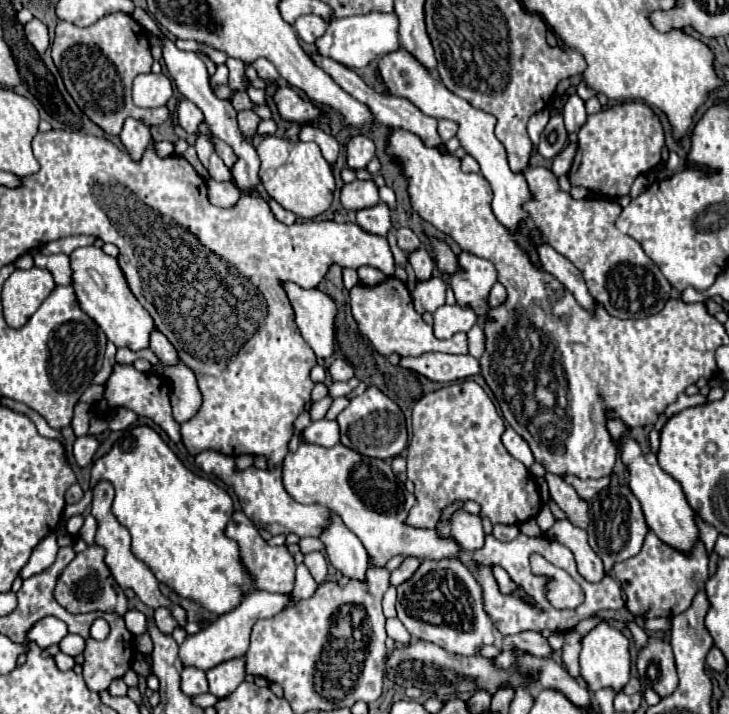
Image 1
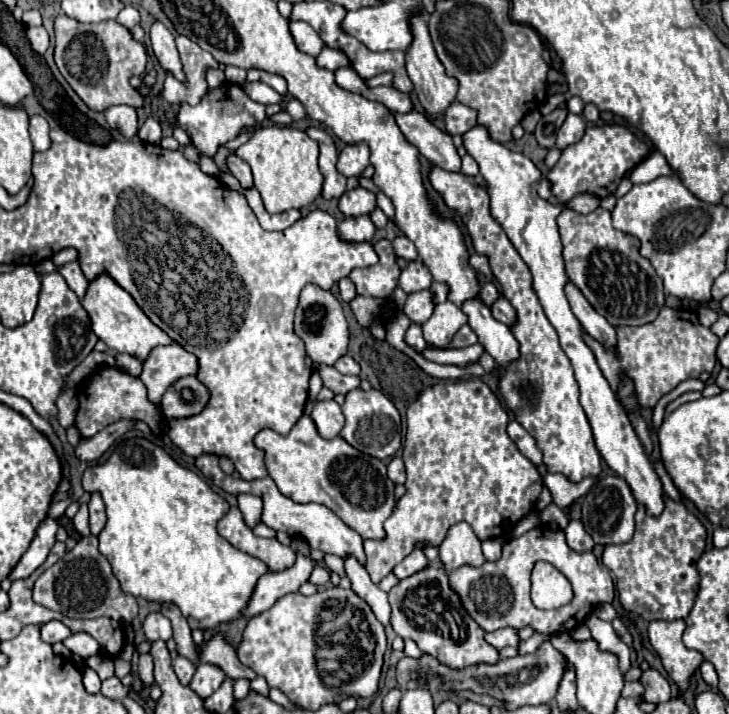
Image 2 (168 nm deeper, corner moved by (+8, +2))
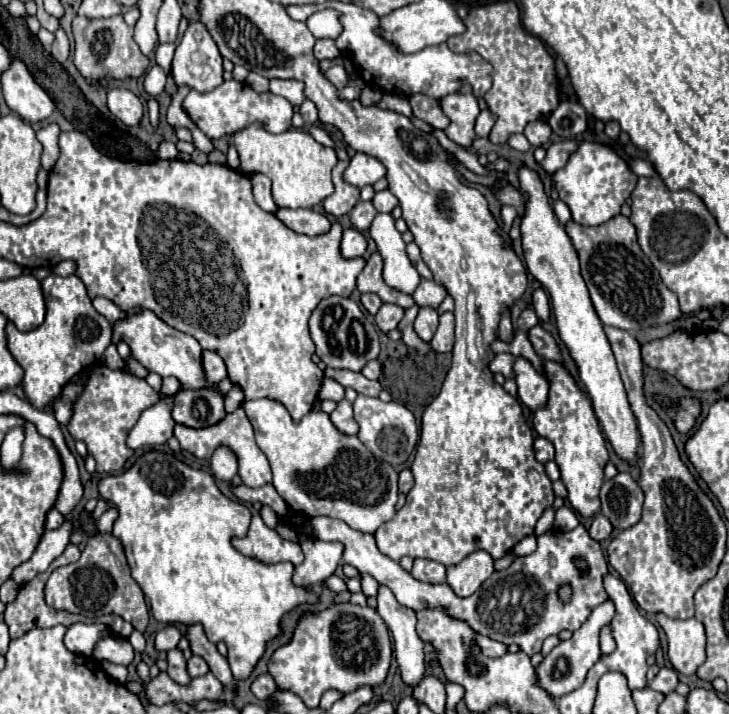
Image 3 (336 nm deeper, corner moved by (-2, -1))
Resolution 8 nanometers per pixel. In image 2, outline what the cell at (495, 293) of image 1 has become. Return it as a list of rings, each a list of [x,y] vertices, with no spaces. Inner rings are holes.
[[[500,295],[494,303],[492,303],[492,315],[494,319],[498,319],[504,325],[514,325],[514,307],[508,303],[508,299],[504,295]]]

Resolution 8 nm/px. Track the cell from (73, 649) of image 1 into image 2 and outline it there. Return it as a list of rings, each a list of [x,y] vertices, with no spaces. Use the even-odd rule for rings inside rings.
[[[74,633],[74,635],[66,637],[62,643],[66,649],[70,649],[72,655],[78,655],[82,659],[86,659],[90,655],[100,655],[100,645],[88,633]]]

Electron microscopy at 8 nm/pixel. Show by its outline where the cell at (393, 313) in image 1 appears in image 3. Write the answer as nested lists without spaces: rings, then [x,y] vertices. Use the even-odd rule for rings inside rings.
[[[496,354],[496,360],[492,360],[490,368],[492,368],[494,372],[504,374],[506,378],[516,378],[514,362],[516,362],[516,356],[514,356],[514,354]]]

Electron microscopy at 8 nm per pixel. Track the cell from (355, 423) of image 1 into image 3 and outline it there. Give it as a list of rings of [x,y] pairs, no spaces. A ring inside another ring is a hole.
[[[358,394],[358,398],[354,400],[354,418],[360,426],[358,438],[376,458],[392,466],[400,466],[408,460],[408,456],[412,454],[418,442],[418,428],[416,428],[414,414],[410,410],[406,410],[402,404],[396,402],[382,402],[380,398]]]

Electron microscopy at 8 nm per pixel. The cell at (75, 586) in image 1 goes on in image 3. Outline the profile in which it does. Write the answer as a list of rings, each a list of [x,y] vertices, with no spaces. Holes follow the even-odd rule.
[[[112,534],[92,536],[76,564],[68,564],[54,570],[46,584],[46,600],[52,608],[76,612],[88,618],[118,614],[126,622],[130,622],[138,632],[144,632],[150,620],[144,594],[136,584],[136,580],[130,576],[130,566],[126,562],[124,546]]]

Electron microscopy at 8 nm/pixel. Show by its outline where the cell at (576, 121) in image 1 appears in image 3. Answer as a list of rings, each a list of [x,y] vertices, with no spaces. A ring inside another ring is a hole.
[[[570,140],[556,142],[556,144],[548,146],[546,158],[544,158],[542,162],[538,162],[538,166],[540,166],[544,172],[548,172],[548,174],[552,176],[552,174],[558,172],[560,168],[564,168],[568,156],[576,150],[576,146],[578,146],[578,142],[570,142]]]

